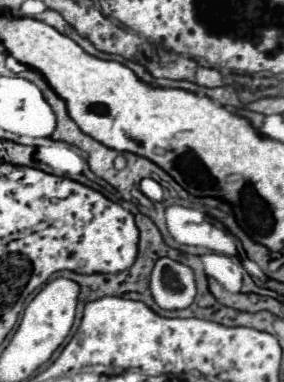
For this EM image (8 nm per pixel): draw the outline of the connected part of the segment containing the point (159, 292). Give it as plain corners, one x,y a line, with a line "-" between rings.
164,256
156,260
152,268
150,290
156,304
164,310
188,308
196,296
194,272
192,268

